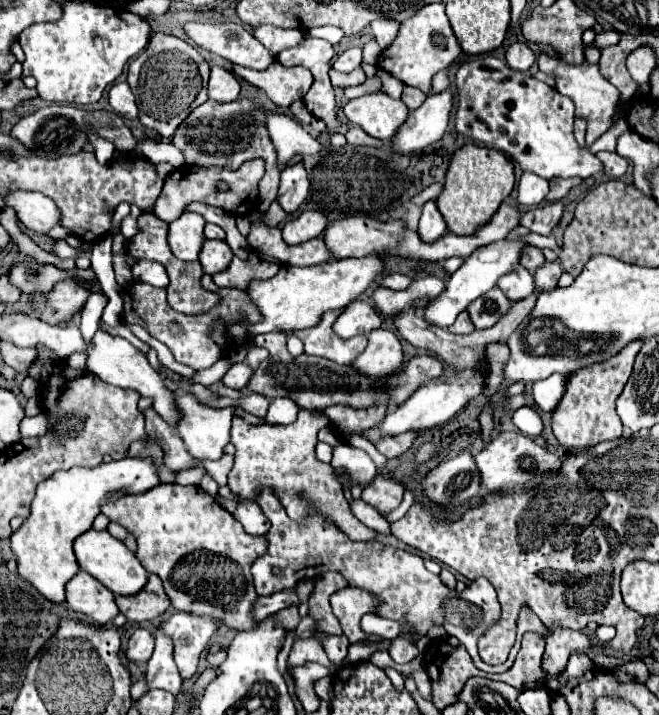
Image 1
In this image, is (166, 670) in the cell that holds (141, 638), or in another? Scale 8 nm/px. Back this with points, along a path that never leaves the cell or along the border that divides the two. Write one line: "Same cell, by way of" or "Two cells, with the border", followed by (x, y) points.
Two cells, with the border (144, 667), (148, 663), (148, 660), (150, 660), (155, 648), (154, 634)

